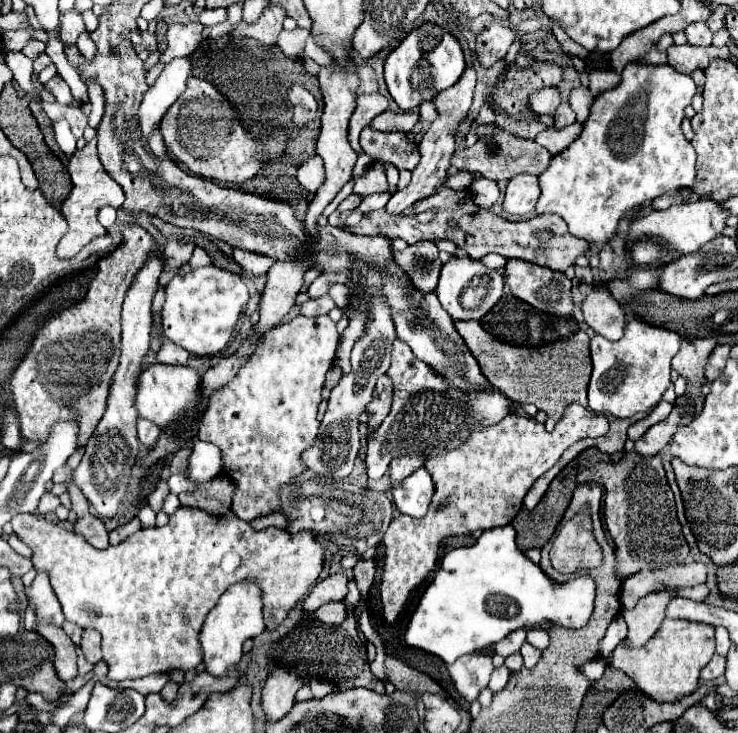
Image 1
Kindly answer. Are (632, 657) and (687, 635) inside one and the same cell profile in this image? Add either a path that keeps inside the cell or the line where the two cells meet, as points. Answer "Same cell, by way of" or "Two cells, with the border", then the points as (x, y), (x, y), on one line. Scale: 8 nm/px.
Same cell, by way of (671, 649)

